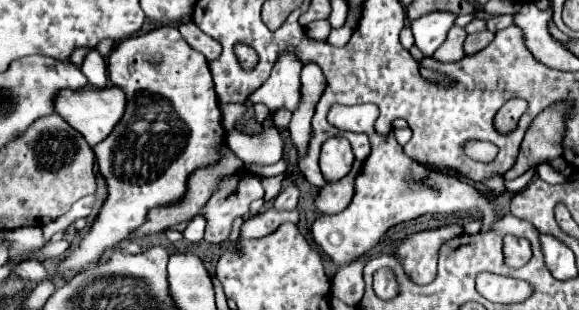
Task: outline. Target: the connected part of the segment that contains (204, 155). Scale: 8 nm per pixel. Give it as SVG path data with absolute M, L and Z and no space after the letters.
M160 27L146 35L120 41L108 57L108 77L114 85L122 87L122 91L126 91L128 97L126 115L122 117L122 123L114 127L108 139L104 139L94 147L98 171L106 177L108 183L108 199L104 201L100 217L94 221L92 229L82 237L78 249L74 249L60 263L62 277L68 277L72 269L82 269L86 265L96 263L102 257L102 251L106 251L106 247L120 243L122 239L126 239L130 231L134 231L134 227L146 221L146 213L150 211L150 207L162 203L174 203L174 199L178 199L178 195L186 191L186 179L190 171L216 163L218 147L224 143L222 117L218 109L216 91L212 91L214 85L206 57L194 51L182 39L178 29Z

